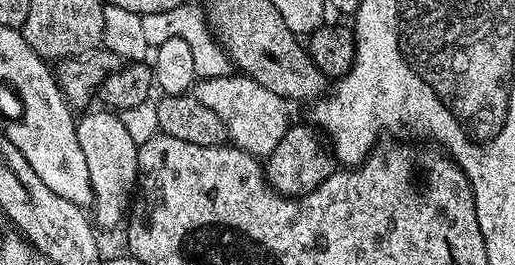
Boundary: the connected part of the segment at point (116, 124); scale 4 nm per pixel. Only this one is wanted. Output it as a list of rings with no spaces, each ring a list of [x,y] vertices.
[[[83,112],[77,118],[78,142],[80,143],[80,151],[84,151],[84,159],[88,159],[88,175],[92,179],[92,191],[94,192],[93,220],[99,226],[102,224],[104,228],[110,229],[113,225],[119,224],[118,226],[121,226],[123,224],[124,214],[128,209],[126,181],[134,183],[138,179],[139,142],[134,141],[129,127],[118,118],[121,116],[117,112],[90,112]]]

